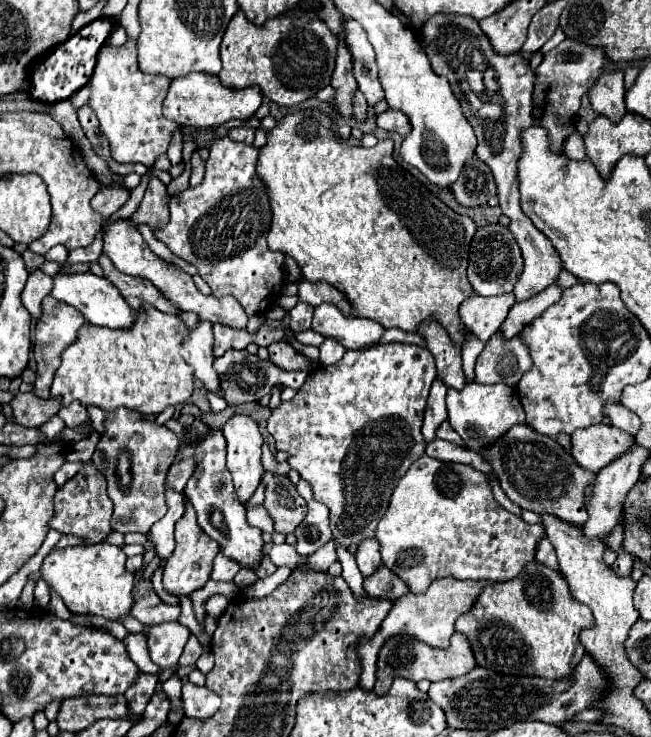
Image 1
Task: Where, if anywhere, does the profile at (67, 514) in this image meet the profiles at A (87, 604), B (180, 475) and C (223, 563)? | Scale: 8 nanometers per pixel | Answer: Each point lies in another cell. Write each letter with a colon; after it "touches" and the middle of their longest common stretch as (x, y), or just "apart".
A: touches (94, 543)
B: apart
C: apart

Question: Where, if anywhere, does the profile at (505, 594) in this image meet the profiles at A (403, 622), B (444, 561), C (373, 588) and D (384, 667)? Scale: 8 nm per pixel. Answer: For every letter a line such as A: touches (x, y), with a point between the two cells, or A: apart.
A: touches (470, 606)
B: touches (514, 576)
C: apart
D: touches (469, 645)

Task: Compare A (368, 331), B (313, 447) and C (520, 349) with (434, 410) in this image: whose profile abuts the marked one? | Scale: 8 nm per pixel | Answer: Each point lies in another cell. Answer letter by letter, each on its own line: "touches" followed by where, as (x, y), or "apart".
A: apart
B: touches (424, 410)
C: apart

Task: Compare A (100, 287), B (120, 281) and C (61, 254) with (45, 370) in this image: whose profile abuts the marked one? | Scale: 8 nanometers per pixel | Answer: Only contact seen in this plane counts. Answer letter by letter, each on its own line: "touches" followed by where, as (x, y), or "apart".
A: touches (70, 305)
B: apart
C: apart

